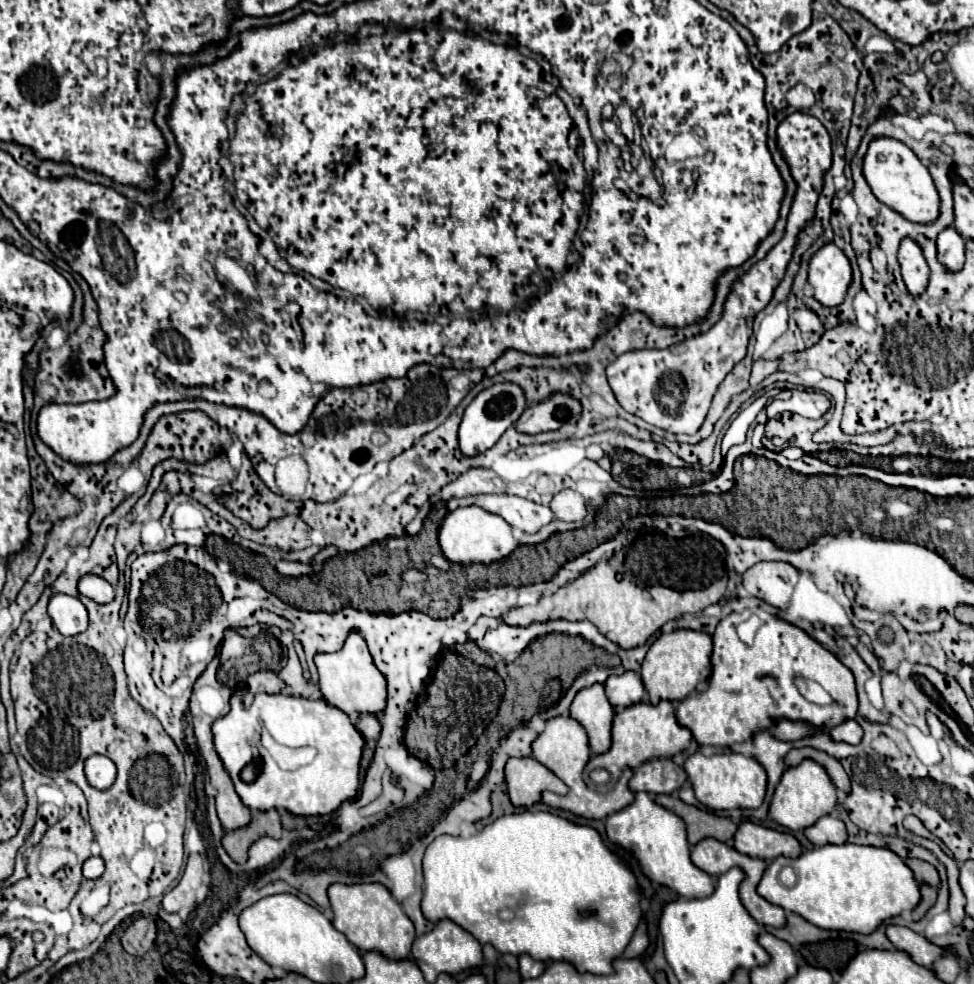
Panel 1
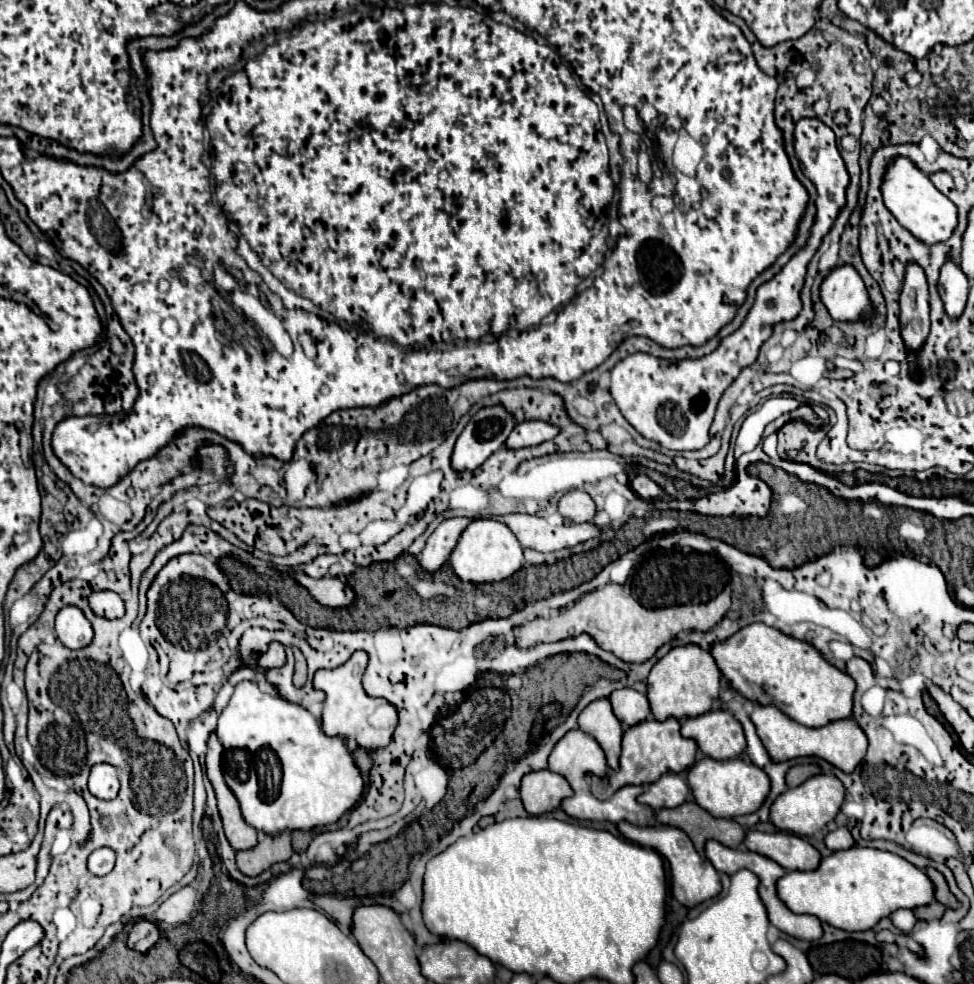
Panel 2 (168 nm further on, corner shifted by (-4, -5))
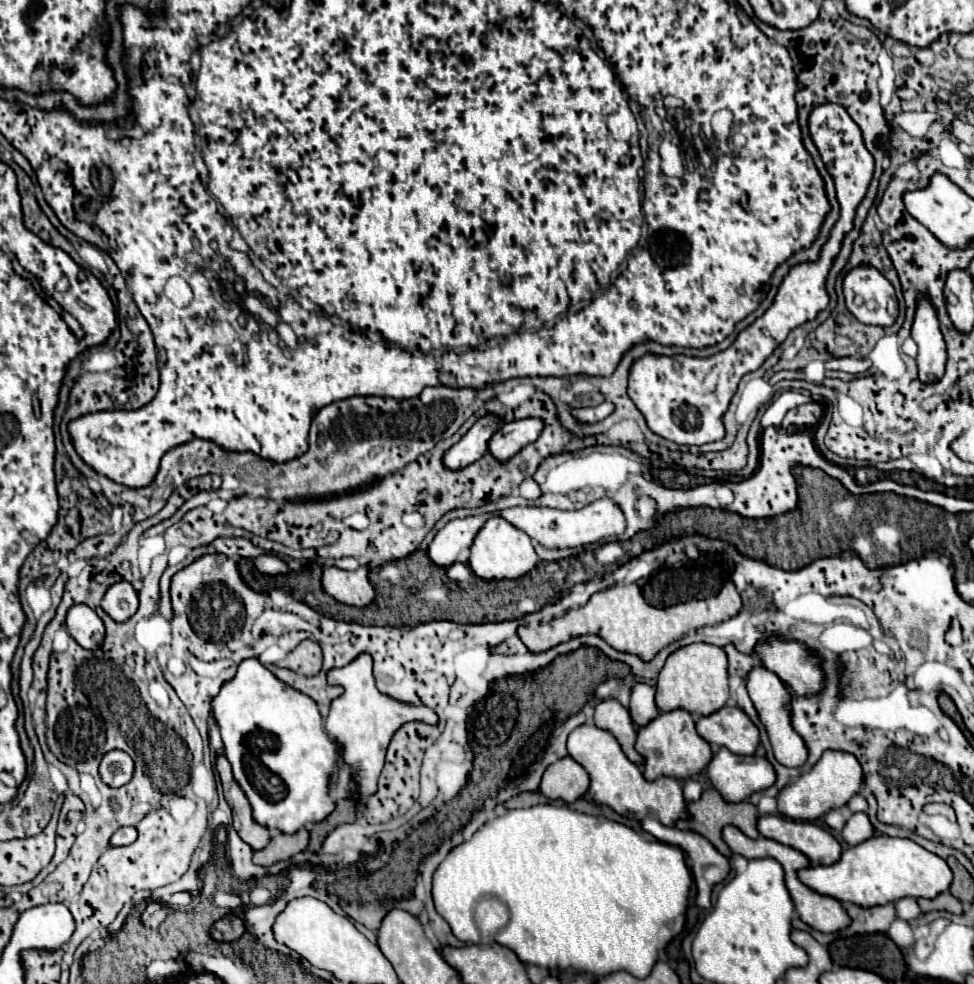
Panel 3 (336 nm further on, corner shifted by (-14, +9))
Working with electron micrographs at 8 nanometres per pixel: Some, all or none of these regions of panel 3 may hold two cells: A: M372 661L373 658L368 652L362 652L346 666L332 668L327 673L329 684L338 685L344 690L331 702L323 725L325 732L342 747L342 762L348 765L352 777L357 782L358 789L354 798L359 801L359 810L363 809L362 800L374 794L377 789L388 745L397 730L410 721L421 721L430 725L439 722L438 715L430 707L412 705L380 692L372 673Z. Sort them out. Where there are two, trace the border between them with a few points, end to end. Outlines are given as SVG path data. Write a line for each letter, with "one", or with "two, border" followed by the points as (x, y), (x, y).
A: one

